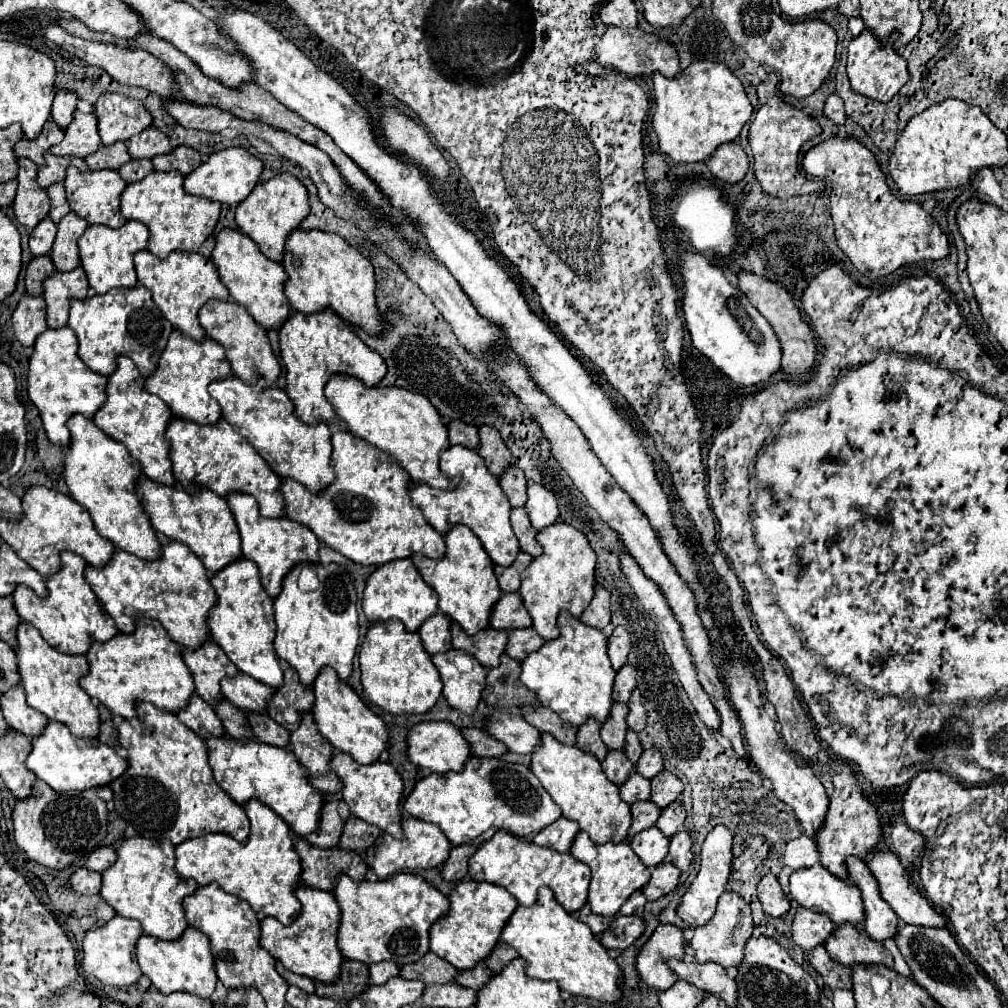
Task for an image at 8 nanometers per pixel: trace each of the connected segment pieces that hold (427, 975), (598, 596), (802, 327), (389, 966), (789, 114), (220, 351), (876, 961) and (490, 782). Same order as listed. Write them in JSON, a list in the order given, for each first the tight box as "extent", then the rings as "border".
[{"extent":[401,953,459,985],"border":[[[427,953],[421,961],[401,967],[401,977],[405,979],[419,979],[427,985],[433,983],[449,983],[459,975],[459,969],[449,965],[445,959],[437,957],[435,953]]]},{"extent":[581,585,611,629],"border":[[[601,585],[595,587],[595,597],[591,605],[581,615],[581,621],[595,629],[605,629],[611,623],[611,609],[609,609],[609,591]]]},{"extent":[739,273,817,377],"border":[[[739,273],[739,289],[747,295],[747,299],[753,303],[753,307],[775,329],[775,333],[777,333],[777,337],[781,341],[781,347],[783,347],[783,371],[789,373],[791,377],[799,377],[799,375],[809,373],[813,369],[813,363],[815,363],[817,345],[815,345],[813,331],[811,331],[809,323],[803,321],[801,311],[797,309],[793,297],[779,283],[757,277],[753,273]]]},{"extent":[369,961,399,985],"border":[[[383,961],[383,963],[373,963],[369,967],[369,973],[371,973],[371,983],[373,985],[385,985],[385,981],[399,975],[399,967],[397,967],[397,963]]]},{"extent":[749,73,825,199],"border":[[[769,73],[767,79],[759,83],[757,97],[759,97],[761,109],[757,111],[757,115],[751,123],[749,143],[753,149],[753,157],[755,157],[755,163],[753,163],[755,177],[761,183],[763,191],[773,195],[773,197],[779,197],[779,199],[823,191],[825,189],[823,181],[809,181],[805,175],[801,175],[797,171],[797,157],[799,157],[801,147],[809,139],[821,135],[819,123],[813,117],[809,117],[805,111],[787,105],[777,95],[777,75],[775,73]]]},{"extent":[145,331,233,425],"border":[[[173,331],[169,337],[169,343],[165,351],[161,353],[159,367],[157,371],[145,379],[145,389],[157,397],[161,397],[171,413],[181,419],[197,421],[197,423],[207,423],[213,425],[213,421],[221,419],[221,409],[217,401],[209,395],[207,387],[215,379],[227,379],[233,375],[233,369],[225,357],[223,345],[219,345],[213,339],[205,339],[197,343],[195,339],[181,335],[179,331]]]},{"extent":[825,923,893,969],"border":[[[849,923],[835,929],[833,937],[825,943],[827,953],[845,967],[853,965],[885,965],[893,969],[893,957],[883,943],[871,941],[865,933]]]},{"extent":[403,757,561,845],"border":[[[471,757],[461,773],[427,775],[413,787],[403,809],[415,819],[439,825],[453,845],[481,845],[499,829],[519,839],[531,839],[561,817],[561,809],[529,767],[483,757]]]}]

